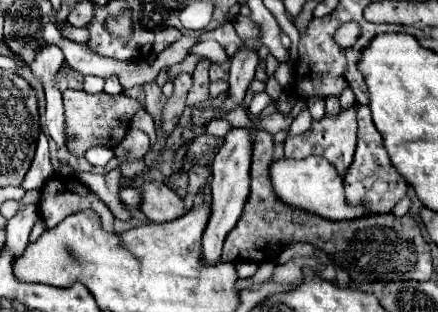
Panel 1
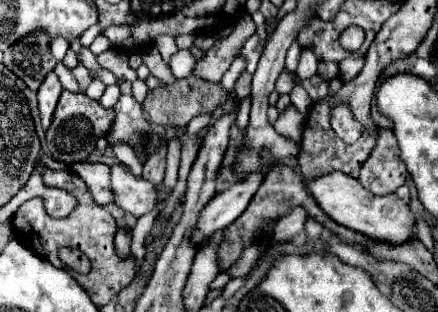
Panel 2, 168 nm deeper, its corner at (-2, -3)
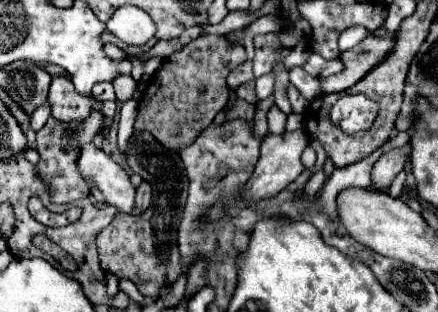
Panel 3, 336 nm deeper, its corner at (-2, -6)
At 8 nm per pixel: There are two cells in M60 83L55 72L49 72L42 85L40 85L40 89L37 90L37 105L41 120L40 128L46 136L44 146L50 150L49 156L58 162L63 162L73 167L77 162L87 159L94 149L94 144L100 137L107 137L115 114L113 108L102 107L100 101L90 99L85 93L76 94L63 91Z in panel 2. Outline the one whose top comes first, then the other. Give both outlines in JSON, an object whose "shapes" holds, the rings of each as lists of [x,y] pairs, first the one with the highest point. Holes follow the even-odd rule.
{"shapes":[[[[49,72],[45,77],[44,82],[42,82],[42,85],[40,85],[40,89],[37,90],[37,105],[42,132],[45,132],[52,123],[54,109],[56,109],[58,100],[63,92],[60,83],[55,72]]],[[[63,91],[56,109],[54,109],[54,115],[52,115],[52,123],[49,128],[43,132],[45,134],[45,145],[48,147],[49,156],[58,162],[68,164],[73,167],[77,162],[85,161],[89,154],[94,149],[94,144],[100,137],[107,137],[108,130],[111,127],[112,121],[114,121],[114,109],[102,107],[100,101],[90,99],[85,93],[72,93],[69,91]]]]}

